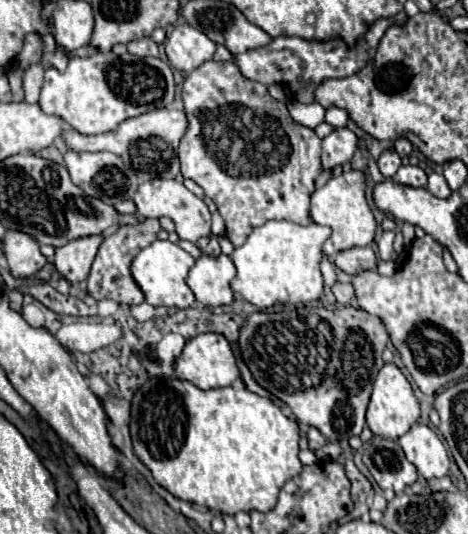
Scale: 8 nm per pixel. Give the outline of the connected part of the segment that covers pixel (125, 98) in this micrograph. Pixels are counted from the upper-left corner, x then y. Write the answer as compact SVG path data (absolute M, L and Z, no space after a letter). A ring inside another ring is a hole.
M108 51L94 53L90 57L74 57L64 73L60 73L56 67L48 67L44 71L40 109L48 115L62 117L82 135L96 135L112 131L124 119L172 103L174 95L176 85L168 63L130 53L116 57L112 51Z

